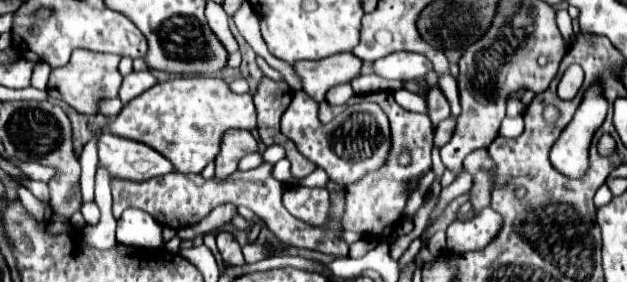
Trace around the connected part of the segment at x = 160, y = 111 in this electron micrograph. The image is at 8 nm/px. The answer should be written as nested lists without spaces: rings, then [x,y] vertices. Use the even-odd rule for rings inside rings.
[[[193,76],[159,82],[141,96],[123,106],[109,124],[115,136],[145,142],[163,154],[177,172],[201,172],[217,154],[227,128],[253,130],[257,126],[257,110],[251,94],[233,94],[221,78]]]

